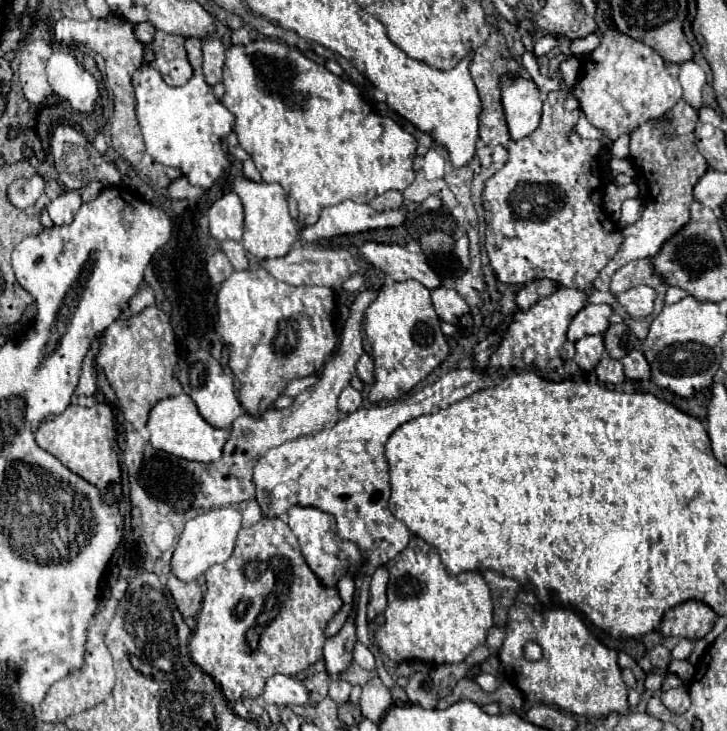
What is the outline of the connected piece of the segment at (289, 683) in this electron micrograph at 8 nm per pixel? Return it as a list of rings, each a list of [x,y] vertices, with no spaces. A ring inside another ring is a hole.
[[[273,675],[265,685],[263,699],[273,705],[313,705],[307,687],[289,675]]]

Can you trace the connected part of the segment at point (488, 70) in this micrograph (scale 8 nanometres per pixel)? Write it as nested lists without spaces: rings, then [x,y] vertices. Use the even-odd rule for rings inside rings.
[[[491,33],[487,43],[481,45],[479,49],[473,51],[473,61],[469,65],[473,83],[477,87],[479,99],[481,99],[481,113],[479,113],[479,139],[483,143],[491,143],[491,145],[505,145],[505,141],[511,141],[509,131],[507,131],[507,123],[505,123],[505,111],[503,111],[503,103],[501,103],[501,87],[499,87],[499,79],[503,75],[509,75],[509,71],[521,71],[519,61],[509,53],[505,39],[501,33]]]

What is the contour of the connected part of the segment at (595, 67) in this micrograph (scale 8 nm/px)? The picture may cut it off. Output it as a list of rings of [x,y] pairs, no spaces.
[[[609,29],[601,45],[585,59],[585,75],[575,83],[575,93],[587,121],[615,141],[621,133],[629,133],[649,119],[663,117],[681,99],[677,71],[679,65],[665,63],[645,43]]]

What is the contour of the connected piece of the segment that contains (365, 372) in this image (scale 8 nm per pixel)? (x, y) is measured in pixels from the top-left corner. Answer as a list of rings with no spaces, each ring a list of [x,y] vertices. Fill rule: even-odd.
[[[367,353],[361,355],[361,359],[357,363],[357,377],[367,385],[373,383],[373,359],[371,359],[371,355],[367,355]]]

